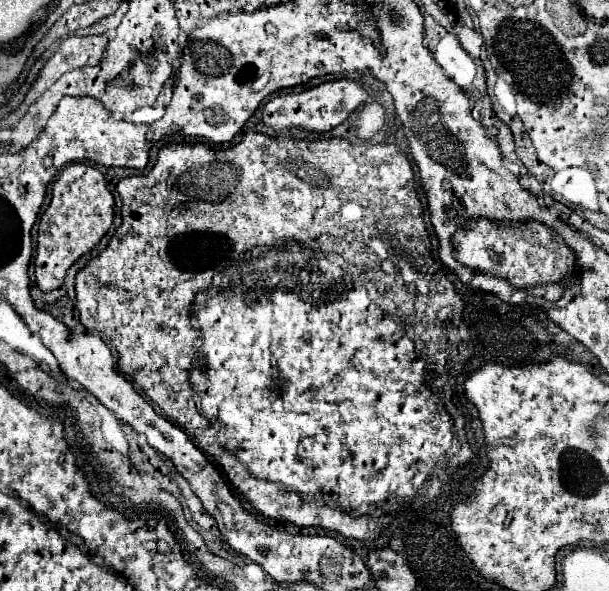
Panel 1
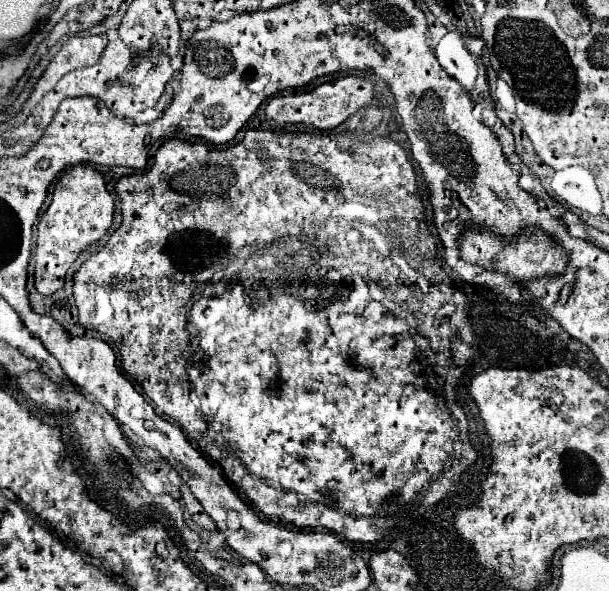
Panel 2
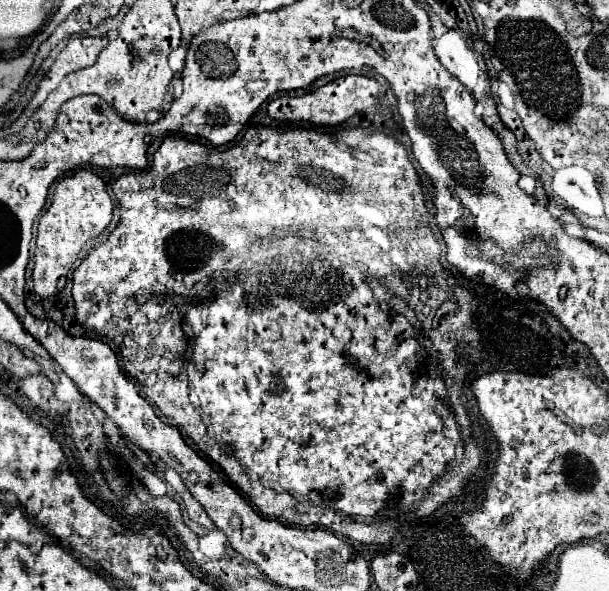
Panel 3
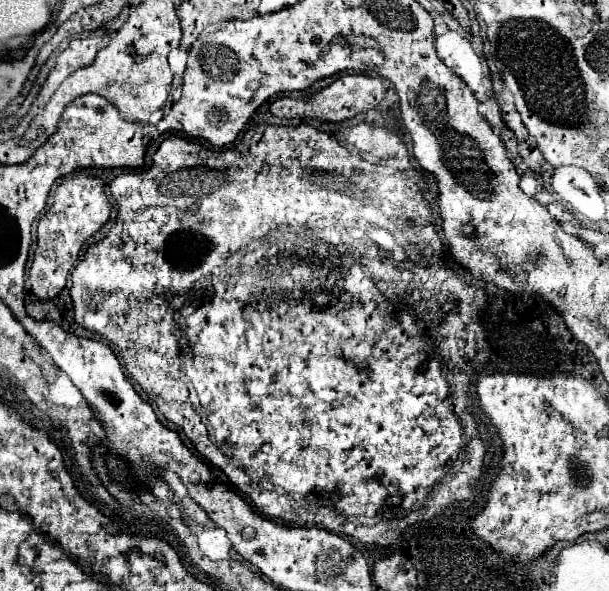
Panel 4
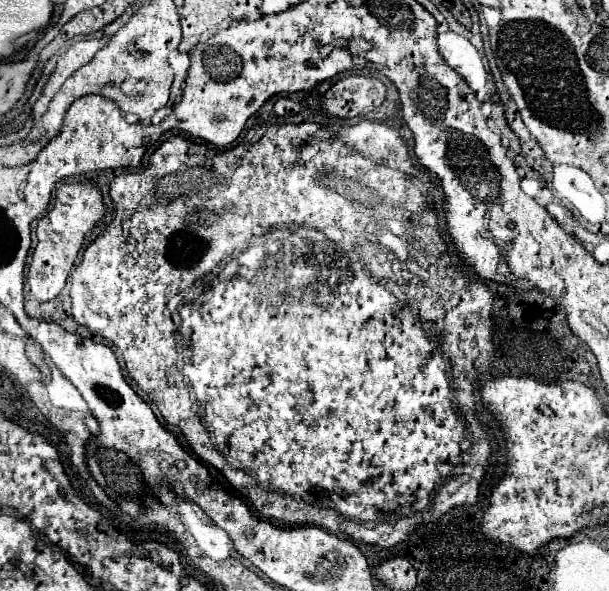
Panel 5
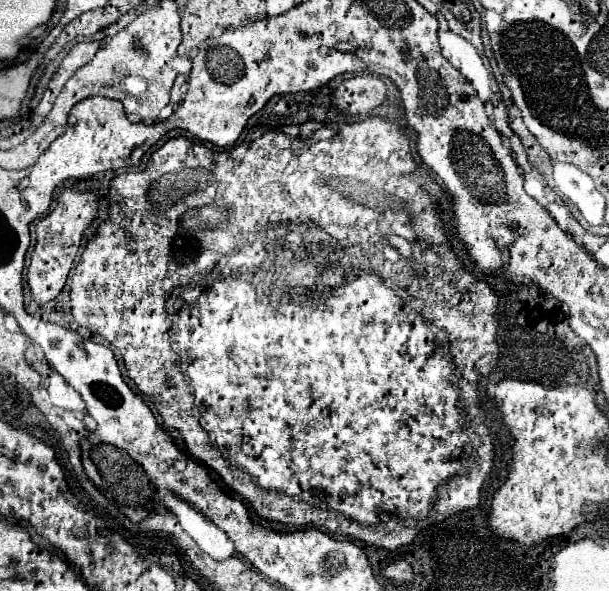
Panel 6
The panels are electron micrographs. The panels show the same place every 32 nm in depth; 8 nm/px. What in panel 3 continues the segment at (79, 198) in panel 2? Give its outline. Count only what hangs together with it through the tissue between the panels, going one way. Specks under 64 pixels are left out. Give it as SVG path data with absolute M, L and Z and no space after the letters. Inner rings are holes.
M78 168L58 182L58 186L54 188L52 204L38 224L34 272L32 272L36 294L48 298L64 288L66 274L76 262L78 252L88 240L100 236L110 226L112 210L114 210L114 202L108 196L106 186L98 174L86 168Z

